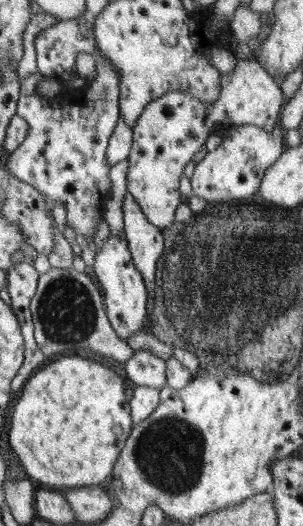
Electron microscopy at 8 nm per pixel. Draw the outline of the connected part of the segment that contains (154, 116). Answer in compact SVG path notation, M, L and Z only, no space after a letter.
M236 59L232 73L222 75L220 88L220 98L216 102L202 102L191 92L171 90L158 100L150 102L132 128L126 192L131 192L136 197L154 226L167 229L175 223L176 210L183 204L183 195L180 193L182 172L190 164L194 154L206 144L206 140L212 134L222 132L223 122L228 122L229 125L251 124L267 131L278 124L279 113L284 105L282 91L276 80L256 59Z

